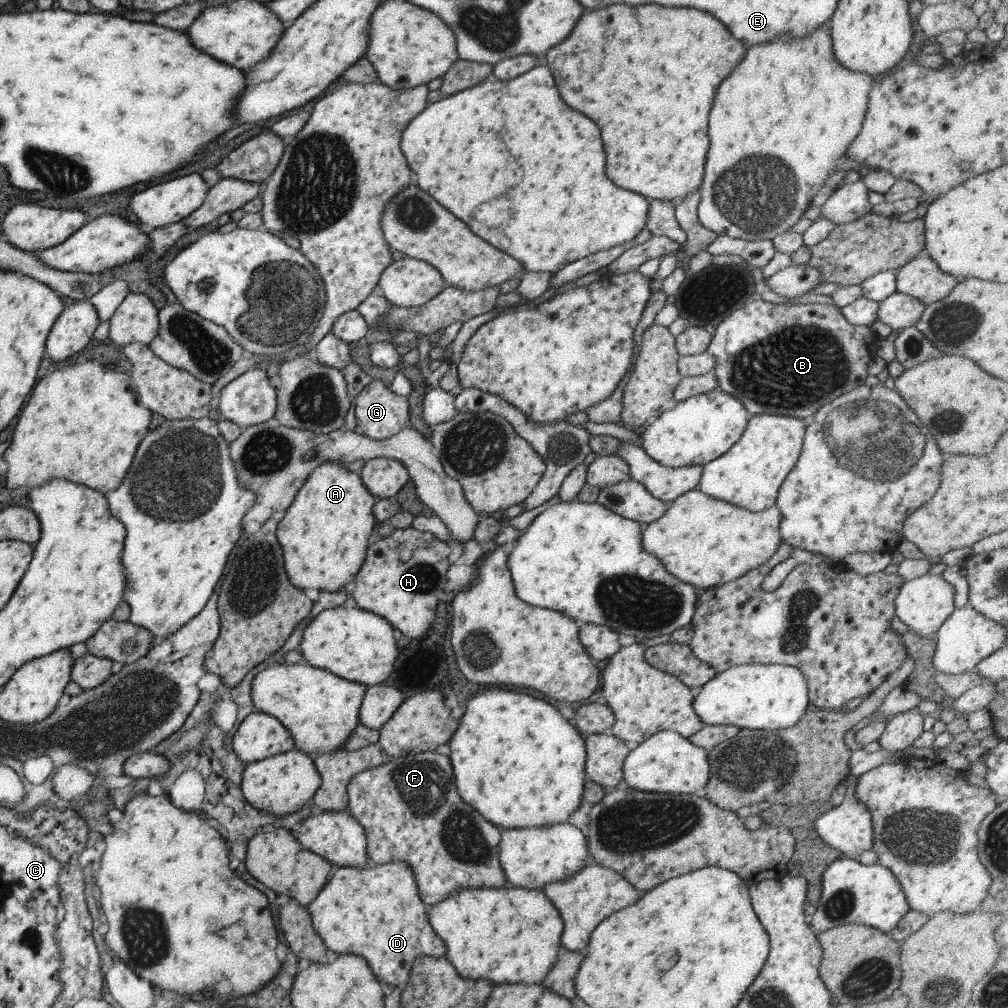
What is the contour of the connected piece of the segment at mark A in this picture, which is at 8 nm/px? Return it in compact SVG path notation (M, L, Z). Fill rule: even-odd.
M330 462L314 468L298 492L276 526L276 539L282 548L289 582L301 590L348 589L362 567L369 536L377 526L371 513L375 504L372 494L363 486L359 475Z

